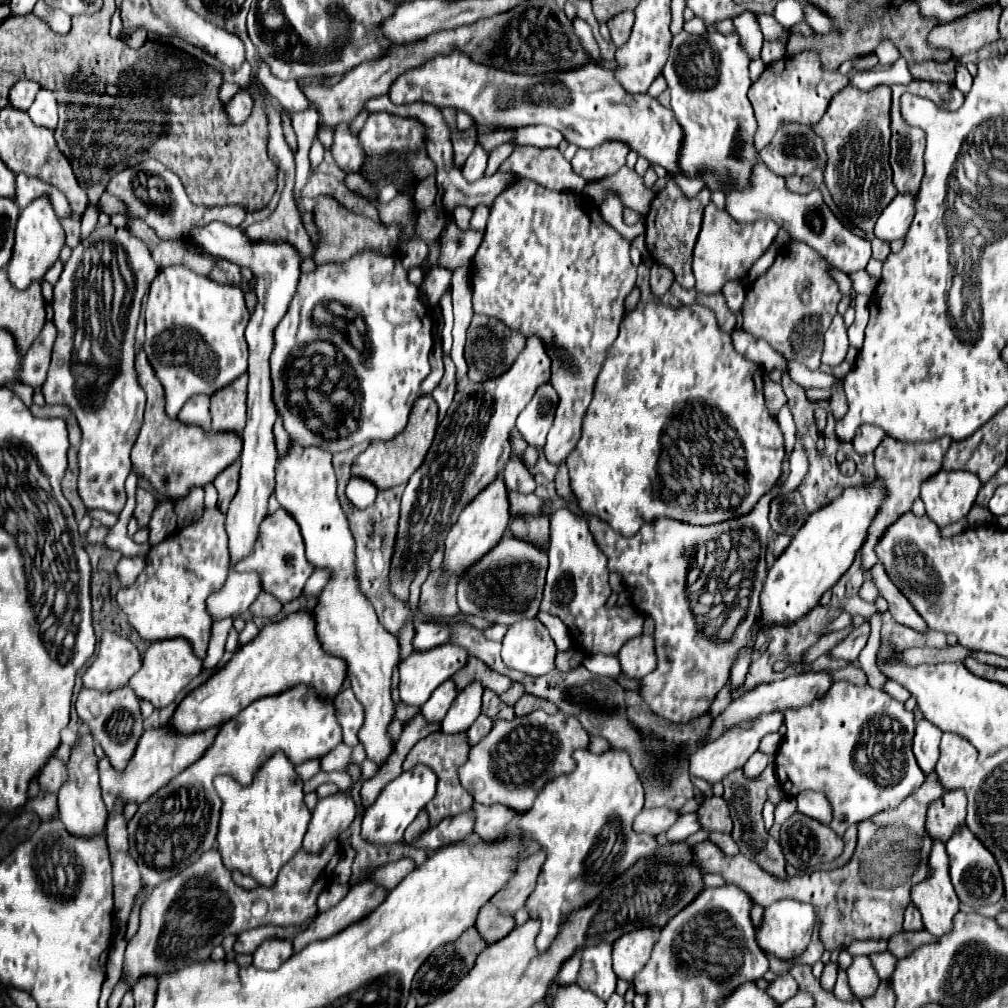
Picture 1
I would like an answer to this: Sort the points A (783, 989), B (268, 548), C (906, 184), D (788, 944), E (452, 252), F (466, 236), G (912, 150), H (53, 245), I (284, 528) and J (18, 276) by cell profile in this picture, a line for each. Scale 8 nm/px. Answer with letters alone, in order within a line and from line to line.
A
B I
C G
D
E F
H J

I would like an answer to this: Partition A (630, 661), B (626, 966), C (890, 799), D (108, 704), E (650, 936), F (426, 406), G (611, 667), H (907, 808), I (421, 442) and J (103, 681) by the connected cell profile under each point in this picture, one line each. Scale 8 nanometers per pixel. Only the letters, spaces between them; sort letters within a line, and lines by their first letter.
A
B E
C
D
F I
G
H
J

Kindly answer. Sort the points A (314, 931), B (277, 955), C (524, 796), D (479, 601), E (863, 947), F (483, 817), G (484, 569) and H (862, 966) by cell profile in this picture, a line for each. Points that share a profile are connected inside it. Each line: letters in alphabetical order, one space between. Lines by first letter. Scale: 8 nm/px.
A
B
C
D G
E
F
H

